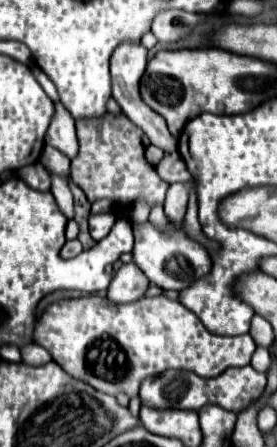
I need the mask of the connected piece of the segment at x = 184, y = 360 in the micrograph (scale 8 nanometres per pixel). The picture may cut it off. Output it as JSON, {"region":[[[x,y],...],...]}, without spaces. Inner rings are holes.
{"region":[[[85,296],[77,300],[61,300],[51,304],[37,322],[33,342],[47,348],[53,360],[73,378],[91,384],[95,390],[117,396],[127,394],[129,398],[139,394],[139,386],[149,376],[159,376],[169,368],[189,368],[195,372],[195,364],[221,364],[221,372],[229,366],[247,366],[255,352],[255,340],[249,334],[221,336],[209,332],[201,320],[187,310],[179,300],[165,296],[137,300],[133,304],[113,304],[103,296]]]}

